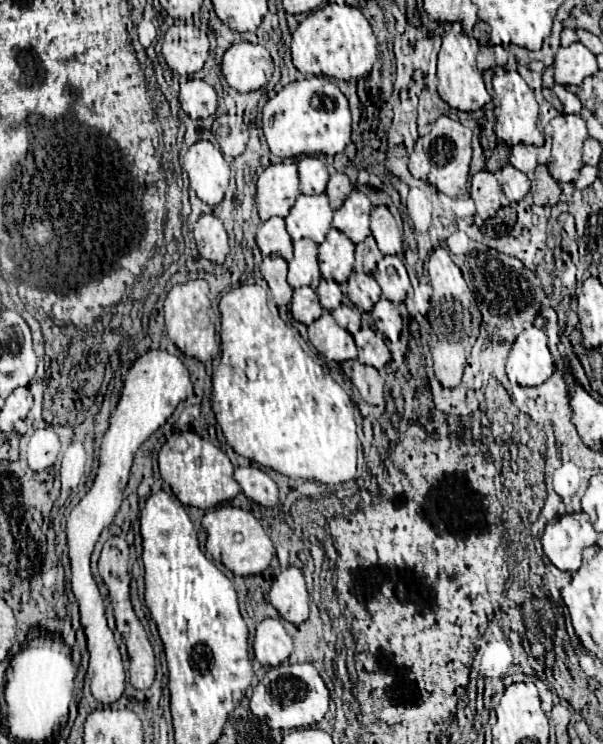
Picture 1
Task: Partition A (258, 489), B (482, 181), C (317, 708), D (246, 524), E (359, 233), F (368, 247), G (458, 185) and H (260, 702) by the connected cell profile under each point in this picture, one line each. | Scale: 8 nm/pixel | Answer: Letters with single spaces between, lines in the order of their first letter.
A
B
C H
D
E
F
G

